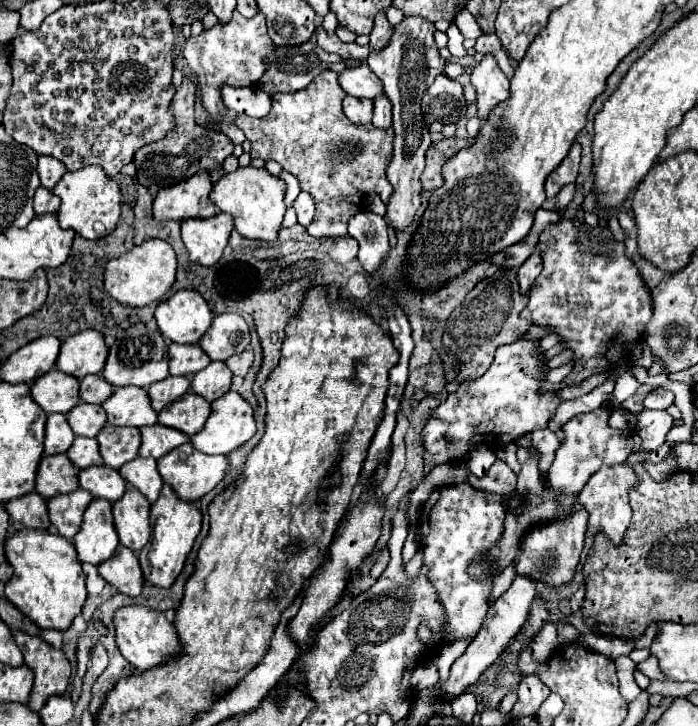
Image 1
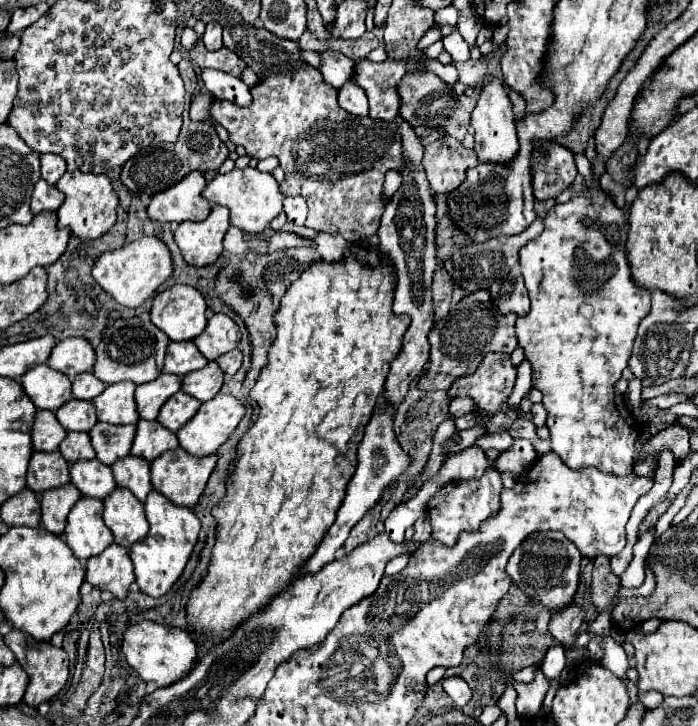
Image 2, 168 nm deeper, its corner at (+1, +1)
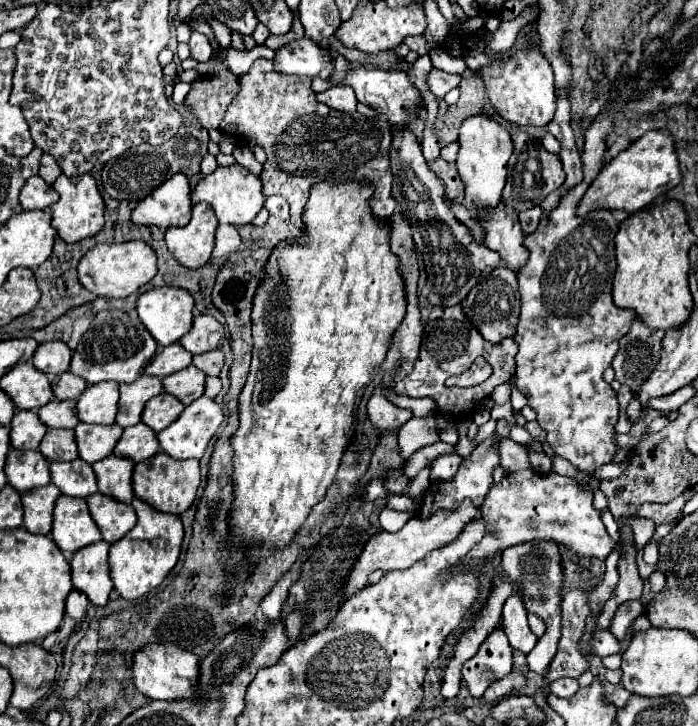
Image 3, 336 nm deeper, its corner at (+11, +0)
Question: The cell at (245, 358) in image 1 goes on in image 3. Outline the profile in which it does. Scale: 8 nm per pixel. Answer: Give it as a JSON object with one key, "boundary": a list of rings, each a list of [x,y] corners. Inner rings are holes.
{"boundary":[[[214,349],[214,351],[202,353],[202,355],[194,355],[192,363],[198,369],[202,369],[206,375],[218,375],[224,365],[224,353],[220,349]]]}

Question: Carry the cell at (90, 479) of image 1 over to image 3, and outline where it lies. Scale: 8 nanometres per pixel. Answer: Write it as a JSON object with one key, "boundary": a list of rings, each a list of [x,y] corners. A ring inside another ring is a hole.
{"boundary":[[[82,459],[74,461],[54,461],[50,463],[52,483],[70,497],[88,497],[98,491],[96,475],[92,465],[84,463]]]}

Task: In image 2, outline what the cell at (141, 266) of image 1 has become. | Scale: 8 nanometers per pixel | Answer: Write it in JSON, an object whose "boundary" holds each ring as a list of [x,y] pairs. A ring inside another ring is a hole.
{"boundary":[[[140,238],[136,242],[124,244],[118,250],[104,252],[96,260],[92,276],[116,302],[128,308],[138,308],[172,276],[172,270],[172,256],[166,244],[158,238]]]}

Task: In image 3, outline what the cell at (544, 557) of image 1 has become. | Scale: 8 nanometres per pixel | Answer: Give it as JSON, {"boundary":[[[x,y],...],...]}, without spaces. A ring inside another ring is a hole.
{"boundary":[[[540,539],[540,541],[528,541],[528,543],[518,543],[514,547],[508,547],[502,553],[502,569],[508,577],[508,581],[516,587],[516,591],[524,593],[526,609],[530,613],[536,613],[546,625],[546,633],[538,639],[536,647],[526,655],[526,663],[528,663],[530,671],[546,675],[550,661],[556,655],[556,647],[558,647],[558,639],[560,639],[560,589],[562,589],[564,573],[562,573],[562,565],[560,565],[558,545],[554,541]]]}

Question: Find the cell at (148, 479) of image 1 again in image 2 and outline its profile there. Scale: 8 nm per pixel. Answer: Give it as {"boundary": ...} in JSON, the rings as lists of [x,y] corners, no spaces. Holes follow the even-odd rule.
{"boundary":[[[128,454],[126,458],[118,460],[112,464],[112,472],[116,478],[116,484],[122,488],[132,490],[132,494],[144,502],[148,492],[152,490],[152,480],[150,480],[150,462],[138,456]]]}

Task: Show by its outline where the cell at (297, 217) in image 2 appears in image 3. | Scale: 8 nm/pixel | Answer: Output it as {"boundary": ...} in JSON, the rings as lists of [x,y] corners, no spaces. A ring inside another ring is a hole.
{"boundary":[[[268,197],[266,203],[264,203],[264,207],[270,211],[270,215],[280,217],[284,221],[290,217],[290,207],[288,207],[288,203],[286,203],[284,197]]]}

